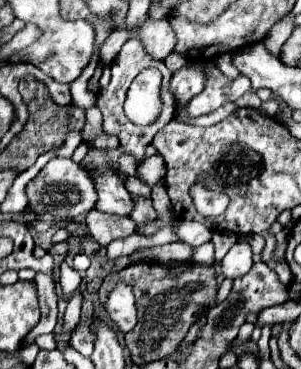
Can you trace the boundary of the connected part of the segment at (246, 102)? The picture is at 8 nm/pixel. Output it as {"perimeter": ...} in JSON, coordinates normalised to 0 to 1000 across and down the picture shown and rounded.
{"perimeter":[[[850,247],[821,249],[797,268],[784,274],[784,285],[794,293],[844,293],[860,295],[867,287],[867,271],[854,257],[847,257]]]}

